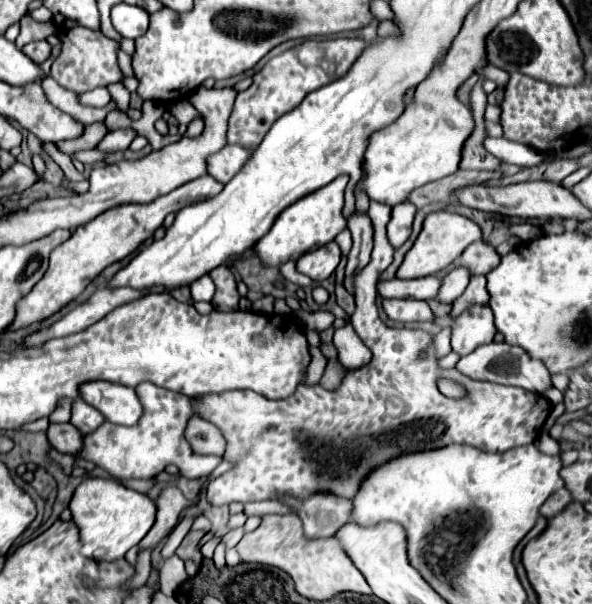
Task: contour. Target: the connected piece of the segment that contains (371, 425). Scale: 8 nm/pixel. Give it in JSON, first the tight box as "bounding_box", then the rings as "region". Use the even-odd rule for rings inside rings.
{"bounding_box":[192,200,550,504],"region":[[[370,200],[370,210],[368,210],[368,216],[372,218],[374,222],[374,250],[372,250],[372,258],[370,258],[370,264],[366,264],[366,268],[362,268],[362,272],[358,272],[358,276],[354,276],[354,302],[356,302],[356,310],[354,310],[354,330],[356,334],[362,338],[362,342],[372,350],[372,360],[370,364],[362,366],[362,368],[356,368],[356,370],[346,370],[346,376],[344,376],[344,382],[340,384],[340,388],[336,392],[328,392],[324,390],[322,386],[306,386],[304,382],[296,388],[296,392],[288,398],[282,398],[282,400],[268,400],[252,390],[232,390],[232,392],[222,392],[222,394],[204,394],[204,396],[196,396],[192,398],[194,400],[194,412],[198,412],[200,418],[216,424],[220,428],[222,434],[226,434],[226,452],[224,452],[224,458],[226,460],[232,460],[236,462],[236,466],[222,474],[220,478],[212,480],[208,484],[208,502],[210,504],[230,504],[234,500],[238,502],[254,502],[254,500],[272,500],[272,496],[278,492],[278,494],[292,494],[296,498],[306,498],[308,494],[312,492],[334,492],[338,496],[344,496],[344,498],[352,498],[356,494],[356,490],[360,488],[360,482],[366,478],[366,474],[370,474],[376,466],[388,462],[390,458],[396,458],[404,452],[416,452],[416,450],[434,450],[434,448],[442,448],[442,446],[448,446],[448,444],[466,444],[466,446],[474,446],[474,448],[480,448],[480,450],[486,450],[486,452],[506,452],[514,446],[526,446],[526,444],[532,444],[538,434],[540,434],[540,428],[542,424],[546,422],[548,414],[550,414],[550,402],[544,398],[544,396],[538,396],[534,392],[528,392],[528,390],[522,390],[522,388],[514,388],[514,386],[500,386],[500,384],[492,384],[492,382],[480,382],[480,380],[472,380],[464,374],[460,374],[458,370],[450,368],[450,370],[442,370],[438,368],[438,360],[432,360],[432,358],[420,358],[420,352],[432,342],[432,336],[424,330],[410,330],[410,328],[388,328],[382,324],[382,320],[378,318],[378,308],[376,308],[376,284],[378,284],[378,276],[390,266],[392,262],[392,254],[394,254],[394,248],[392,244],[386,240],[386,224],[390,222],[390,206],[388,204],[378,204],[374,200]],[[440,378],[448,378],[448,380],[454,380],[456,384],[460,384],[464,390],[466,390],[466,396],[464,398],[446,398],[436,382]]]}

